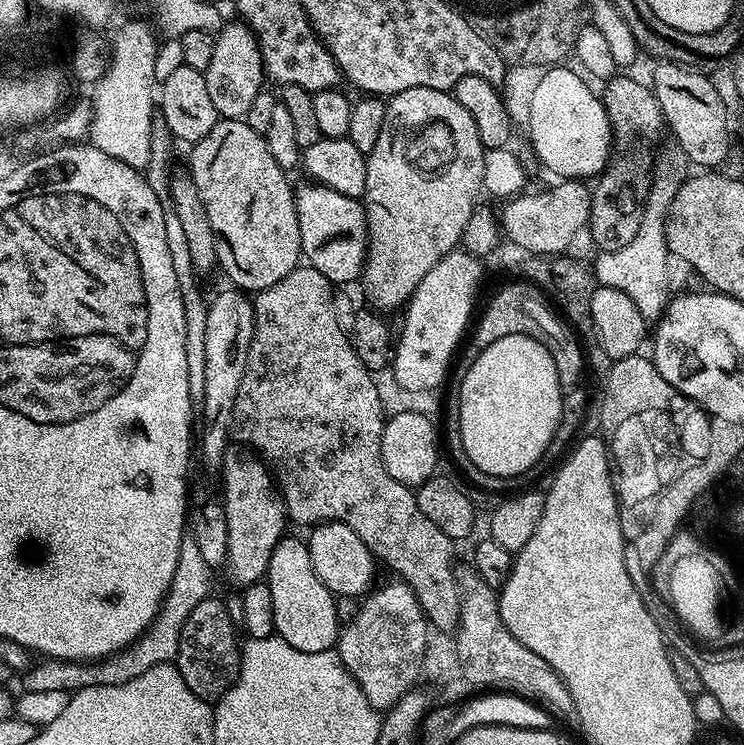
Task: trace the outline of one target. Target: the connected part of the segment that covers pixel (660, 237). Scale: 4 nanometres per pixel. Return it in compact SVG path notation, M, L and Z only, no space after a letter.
M660 210L660 213L645 211L638 226L638 234L634 234L634 239L627 246L622 246L622 250L600 252L597 260L594 260L597 285L622 290L622 294L626 294L626 298L630 298L634 306L638 306L638 314L642 314L646 322L659 321L667 310L670 299L670 291L668 292L668 283L672 280L671 274L668 273L670 253L664 233L667 217L667 211L664 210Z

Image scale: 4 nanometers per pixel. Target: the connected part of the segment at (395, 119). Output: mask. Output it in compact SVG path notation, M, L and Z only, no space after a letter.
M411 88L402 90L397 96L387 101L386 122L382 122L382 134L378 134L378 143L372 152L367 153L368 165L366 166L366 190L362 197L364 213L368 219L368 256L364 259L364 270L362 273L362 285L364 292L368 295L367 303L373 309L381 313L389 314L395 308L403 309L408 301L412 299L414 290L434 266L446 255L460 244L462 234L466 230L466 222L470 222L470 214L478 207L479 196L484 192L484 153L485 149L478 138L478 126L474 126L474 118L466 114L455 95L451 91L430 90L429 88Z

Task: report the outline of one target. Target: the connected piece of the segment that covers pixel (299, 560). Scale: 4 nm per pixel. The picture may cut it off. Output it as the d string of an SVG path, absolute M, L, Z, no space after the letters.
M292 534L285 535L283 540L274 546L274 554L270 554L266 583L270 586L270 594L274 601L275 635L281 636L294 650L303 652L327 652L337 643L342 625L336 617L336 597L331 590L314 574L314 562L310 562L310 550L303 539Z

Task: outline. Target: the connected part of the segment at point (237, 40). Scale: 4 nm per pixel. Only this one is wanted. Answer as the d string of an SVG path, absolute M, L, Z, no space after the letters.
M243 22L225 23L215 33L214 55L210 57L210 66L203 72L206 78L206 90L214 102L217 117L225 120L238 120L247 117L254 98L265 87L264 63L258 42L254 34Z

